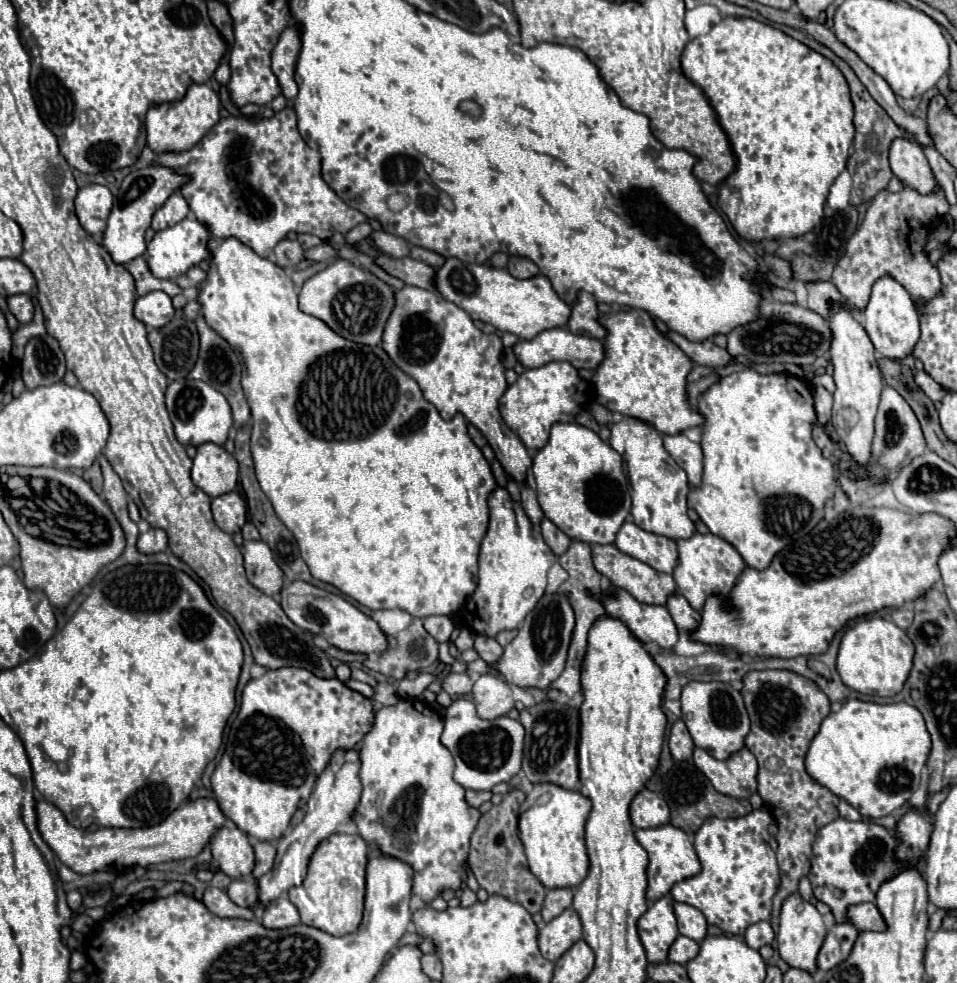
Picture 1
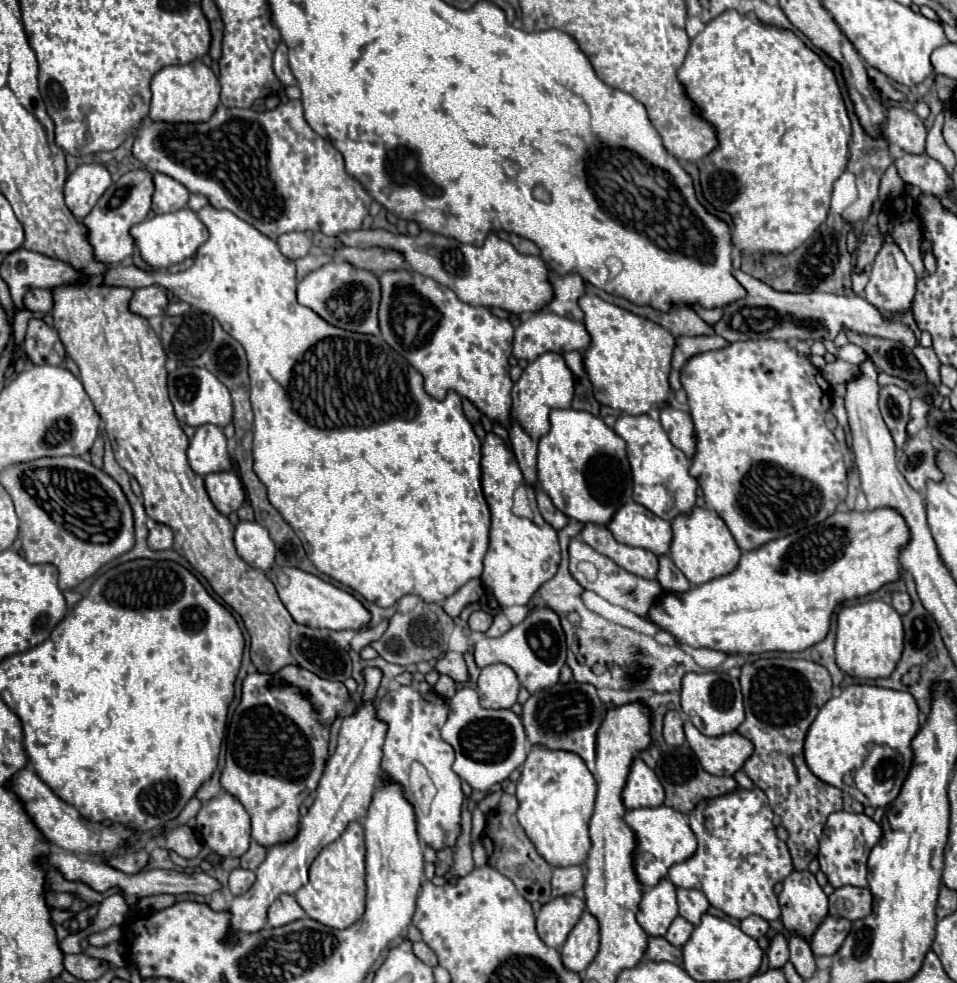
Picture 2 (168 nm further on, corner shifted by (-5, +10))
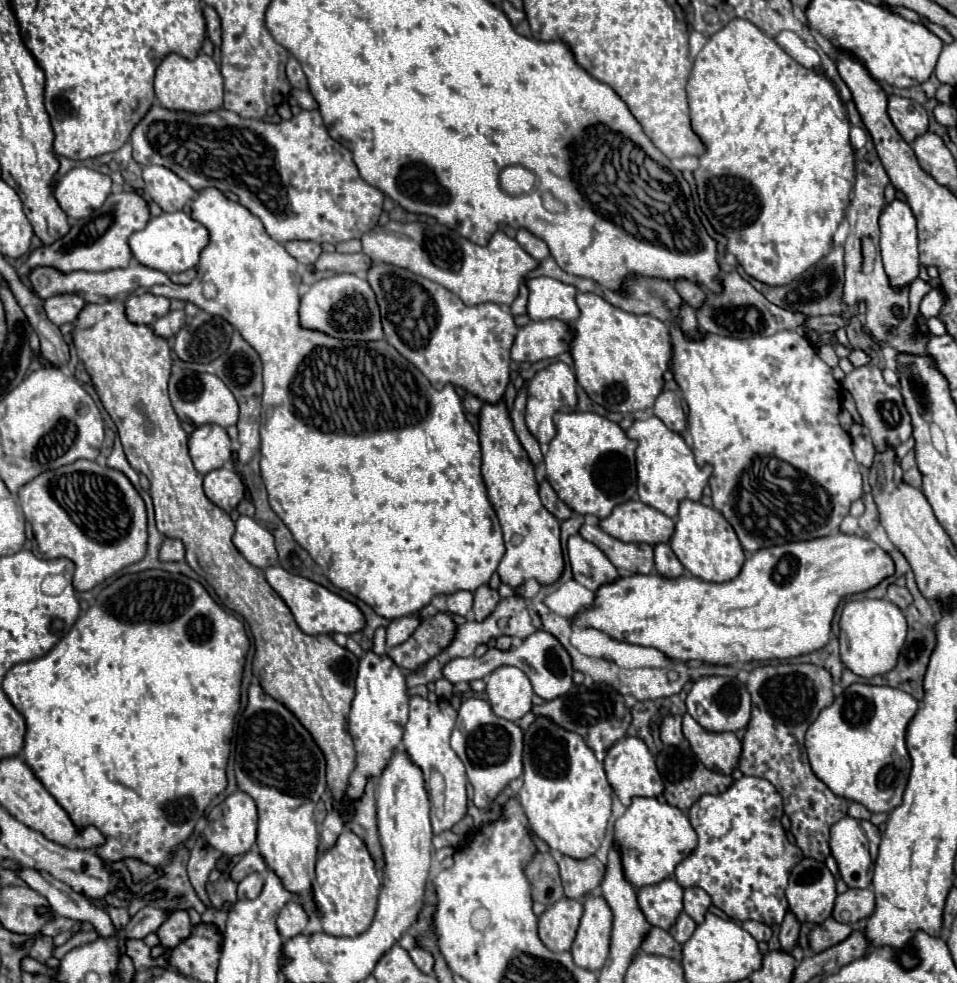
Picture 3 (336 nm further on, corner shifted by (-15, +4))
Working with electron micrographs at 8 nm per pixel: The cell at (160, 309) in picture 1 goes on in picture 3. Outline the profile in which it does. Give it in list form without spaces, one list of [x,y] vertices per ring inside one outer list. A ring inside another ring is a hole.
[[[153,293],[131,295],[125,299],[125,315],[131,323],[137,325],[153,325],[167,311],[169,311],[169,299]]]

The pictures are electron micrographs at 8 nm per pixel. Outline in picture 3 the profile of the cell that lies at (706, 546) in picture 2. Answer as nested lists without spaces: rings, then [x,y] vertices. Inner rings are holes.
[[[683,499],[679,505],[675,533],[671,535],[669,545],[683,567],[703,581],[731,581],[739,575],[739,569],[745,561],[745,551],[727,519],[717,509],[705,507],[703,503],[691,499]]]

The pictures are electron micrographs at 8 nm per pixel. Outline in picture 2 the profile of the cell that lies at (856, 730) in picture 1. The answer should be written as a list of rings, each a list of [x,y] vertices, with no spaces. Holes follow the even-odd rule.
[[[849,685],[819,711],[805,737],[805,761],[825,783],[847,791],[873,809],[897,799],[913,765],[911,741],[921,729],[919,707],[907,691]]]

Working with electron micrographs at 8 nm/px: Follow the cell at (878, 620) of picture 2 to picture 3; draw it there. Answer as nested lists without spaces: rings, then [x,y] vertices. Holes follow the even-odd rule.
[[[887,599],[847,601],[839,619],[841,661],[847,669],[861,677],[875,677],[891,671],[907,637],[907,621],[903,611]]]

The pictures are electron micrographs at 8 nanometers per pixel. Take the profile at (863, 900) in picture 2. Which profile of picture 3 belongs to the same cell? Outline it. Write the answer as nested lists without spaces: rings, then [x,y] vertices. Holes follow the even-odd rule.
[[[847,889],[845,893],[837,895],[835,907],[831,917],[839,923],[855,925],[863,919],[867,919],[875,909],[875,895],[873,889]]]

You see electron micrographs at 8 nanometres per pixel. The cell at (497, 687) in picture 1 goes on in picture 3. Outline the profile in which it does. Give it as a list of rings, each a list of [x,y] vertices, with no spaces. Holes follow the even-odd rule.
[[[511,665],[497,667],[487,681],[487,699],[497,717],[517,721],[531,711],[533,687],[527,675]]]

